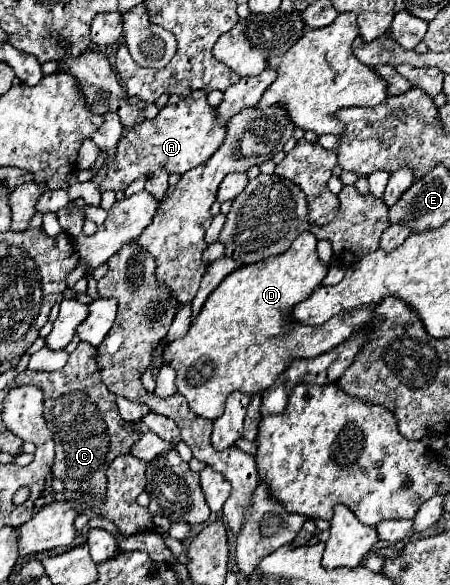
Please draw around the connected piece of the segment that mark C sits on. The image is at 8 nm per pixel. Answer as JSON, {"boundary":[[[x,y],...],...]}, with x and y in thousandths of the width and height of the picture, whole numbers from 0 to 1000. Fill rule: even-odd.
{"boundary":[[[173,586],[169,600],[156,603],[151,621],[133,634],[67,634],[40,641],[36,658],[76,658],[93,665],[98,672],[98,716],[107,733],[120,740],[124,757],[124,788],[120,788],[120,815],[133,819],[151,839],[182,839],[204,843],[218,850],[231,850],[236,843],[236,802],[244,788],[253,788],[262,778],[284,774],[293,757],[311,747],[311,740],[298,740],[267,713],[258,696],[258,679],[240,672],[236,658],[222,648],[222,634],[213,624],[213,597],[196,586]]]}

